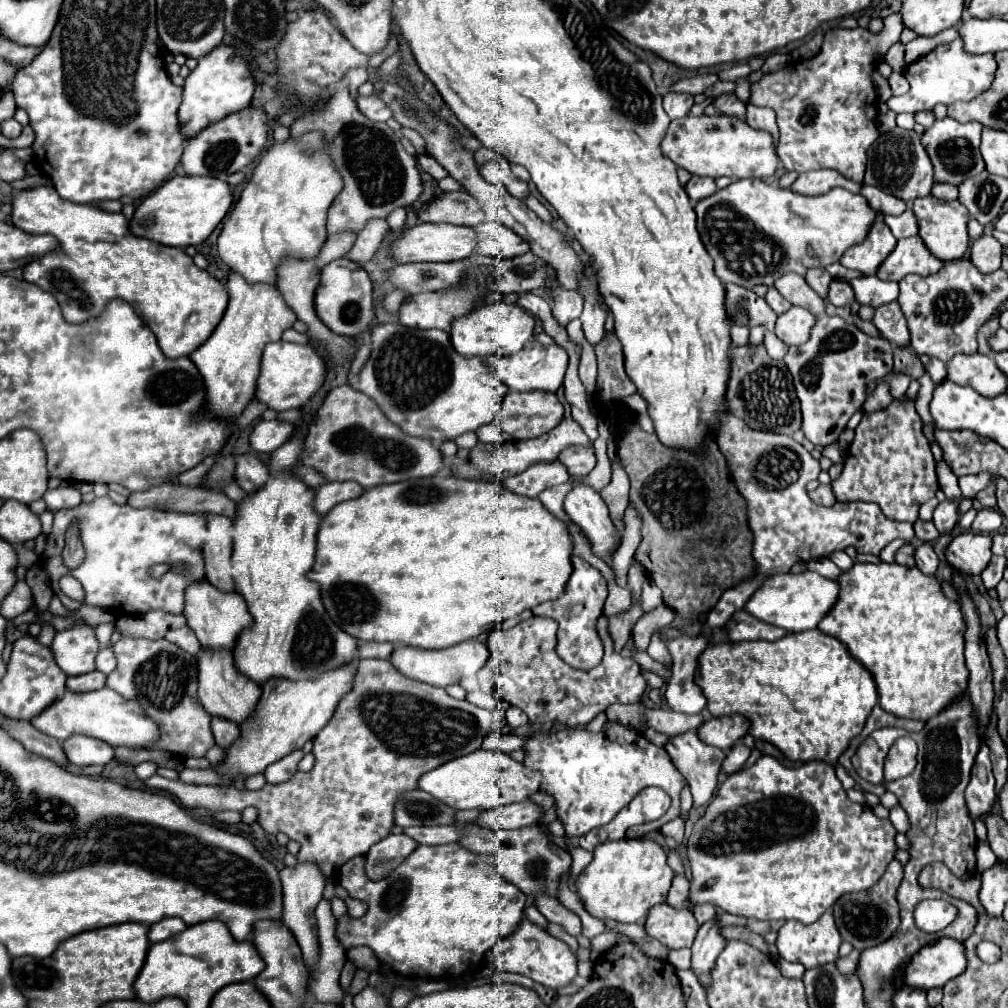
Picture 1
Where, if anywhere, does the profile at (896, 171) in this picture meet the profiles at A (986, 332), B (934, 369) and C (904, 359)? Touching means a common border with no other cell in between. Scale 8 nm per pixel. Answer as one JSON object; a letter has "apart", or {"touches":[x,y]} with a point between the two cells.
{"A":"apart","B":"apart","C":"apart"}

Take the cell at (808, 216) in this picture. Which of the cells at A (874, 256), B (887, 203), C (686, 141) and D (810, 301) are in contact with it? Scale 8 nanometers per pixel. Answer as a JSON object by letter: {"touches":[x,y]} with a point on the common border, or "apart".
{"A":{"touches":[859,242]},"B":{"touches":[869,204]},"C":{"touches":[748,178]},"D":{"touches":[787,273]}}

